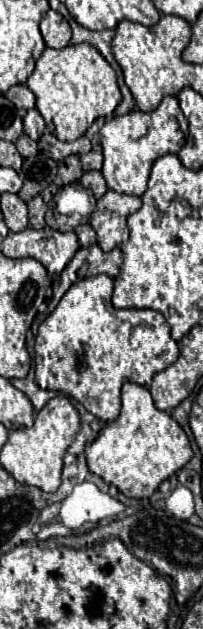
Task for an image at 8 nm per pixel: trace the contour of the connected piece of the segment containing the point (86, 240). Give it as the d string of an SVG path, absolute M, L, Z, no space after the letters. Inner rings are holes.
M80 224L80 226L74 228L74 232L78 236L80 246L86 248L86 246L94 246L96 244L96 232L94 232L94 228L90 224Z

